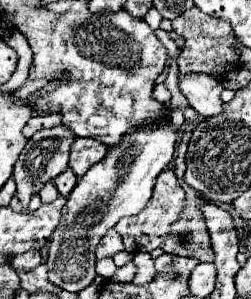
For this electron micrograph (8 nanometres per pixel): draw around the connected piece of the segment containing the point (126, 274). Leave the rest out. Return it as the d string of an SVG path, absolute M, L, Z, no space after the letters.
M128 262L126 266L122 266L122 268L116 270L116 274L112 276L112 280L114 282L132 282L134 276L136 276L136 266L134 266L134 262Z

